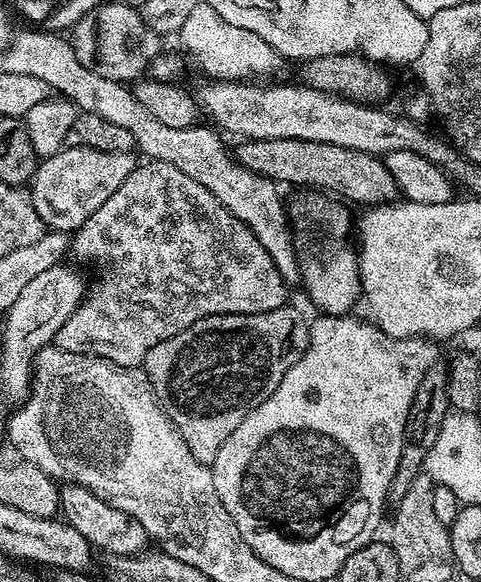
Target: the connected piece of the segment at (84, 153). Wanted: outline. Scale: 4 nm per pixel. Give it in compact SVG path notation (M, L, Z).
M64 145L53 156L42 159L35 167L35 177L30 179L29 193L44 227L64 232L78 230L121 184L132 174L137 158L130 150L105 152L89 146Z

